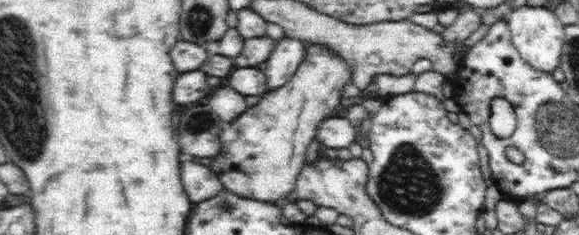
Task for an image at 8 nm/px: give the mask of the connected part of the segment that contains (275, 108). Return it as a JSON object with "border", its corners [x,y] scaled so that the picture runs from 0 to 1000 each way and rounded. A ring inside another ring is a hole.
{"border":[[[537,187],[528,200],[525,255],[516,272],[509,319],[485,370],[458,396],[446,438],[416,481],[397,519],[396,540],[378,566],[382,634],[363,715],[377,745],[387,800],[416,838],[482,872],[496,847],[496,826],[509,809],[511,762],[528,702],[527,651],[544,591],[549,528],[561,502],[579,494],[591,464],[589,417],[592,370],[606,345],[606,298],[585,230],[558,196]]]}

